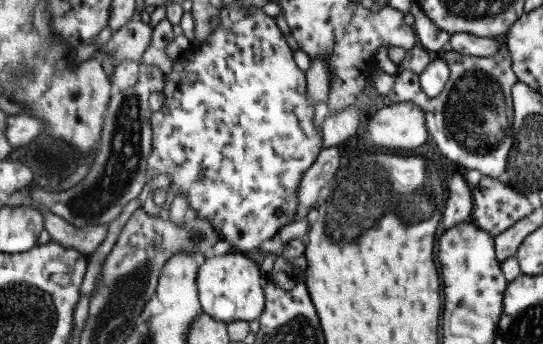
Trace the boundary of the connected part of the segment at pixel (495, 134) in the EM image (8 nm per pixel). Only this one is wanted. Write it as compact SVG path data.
M502 47L491 57L470 57L447 48L442 59L449 68L449 75L439 95L429 98L425 93L421 93L421 89L409 89L409 70L399 70L393 74L395 81L387 94L387 99L391 104L412 101L418 105L424 113L429 139L436 143L439 153L455 164L459 170L477 169L483 176L496 178L505 173L505 157L513 141L513 132L510 131L513 117L510 90L517 79L510 66L509 51Z

